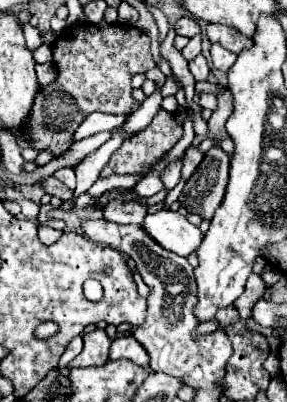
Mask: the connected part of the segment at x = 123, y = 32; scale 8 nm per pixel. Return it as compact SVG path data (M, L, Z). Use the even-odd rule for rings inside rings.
M129 24L67 26L53 44L53 64L57 78L49 86L41 88L33 100L33 114L29 116L29 134L33 134L31 148L41 152L49 150L53 158L59 158L75 142L73 134L87 114L135 112L139 102L131 96L131 78L133 74L155 68L149 44L149 36ZM71 110L79 110L73 120Z

